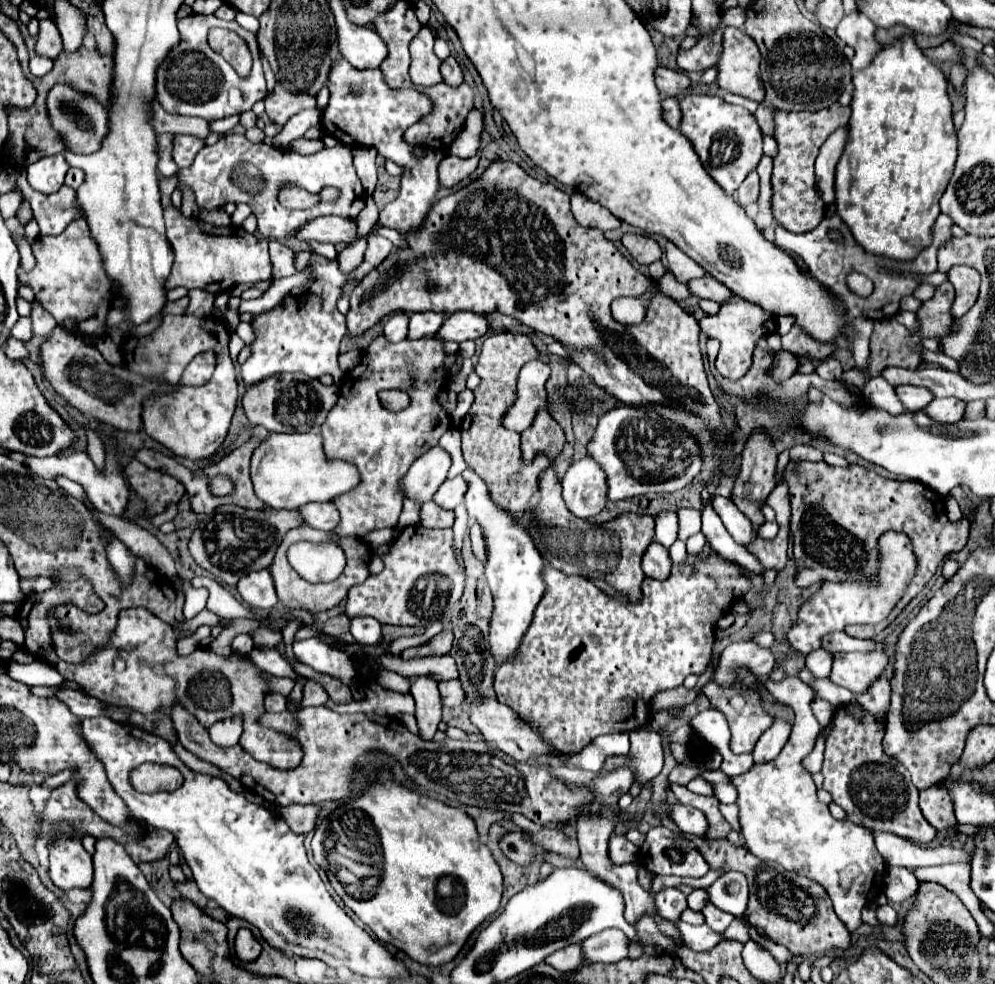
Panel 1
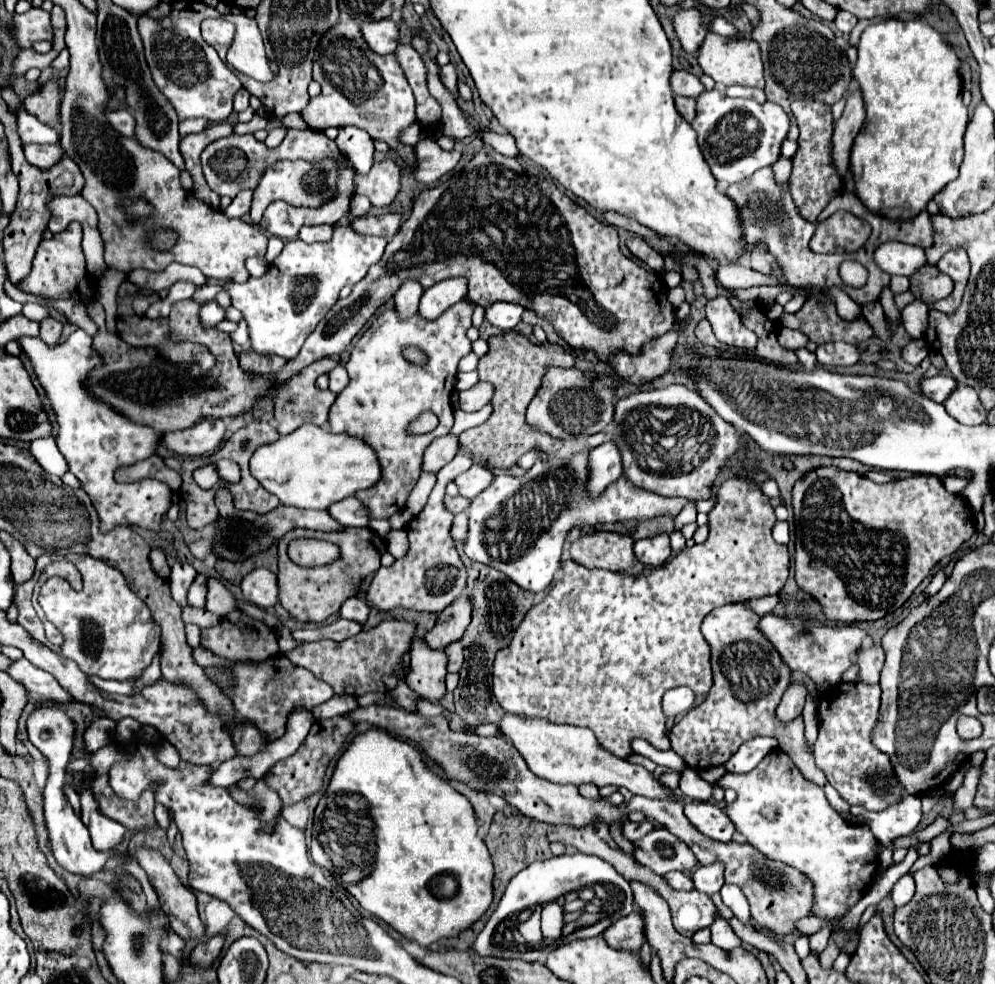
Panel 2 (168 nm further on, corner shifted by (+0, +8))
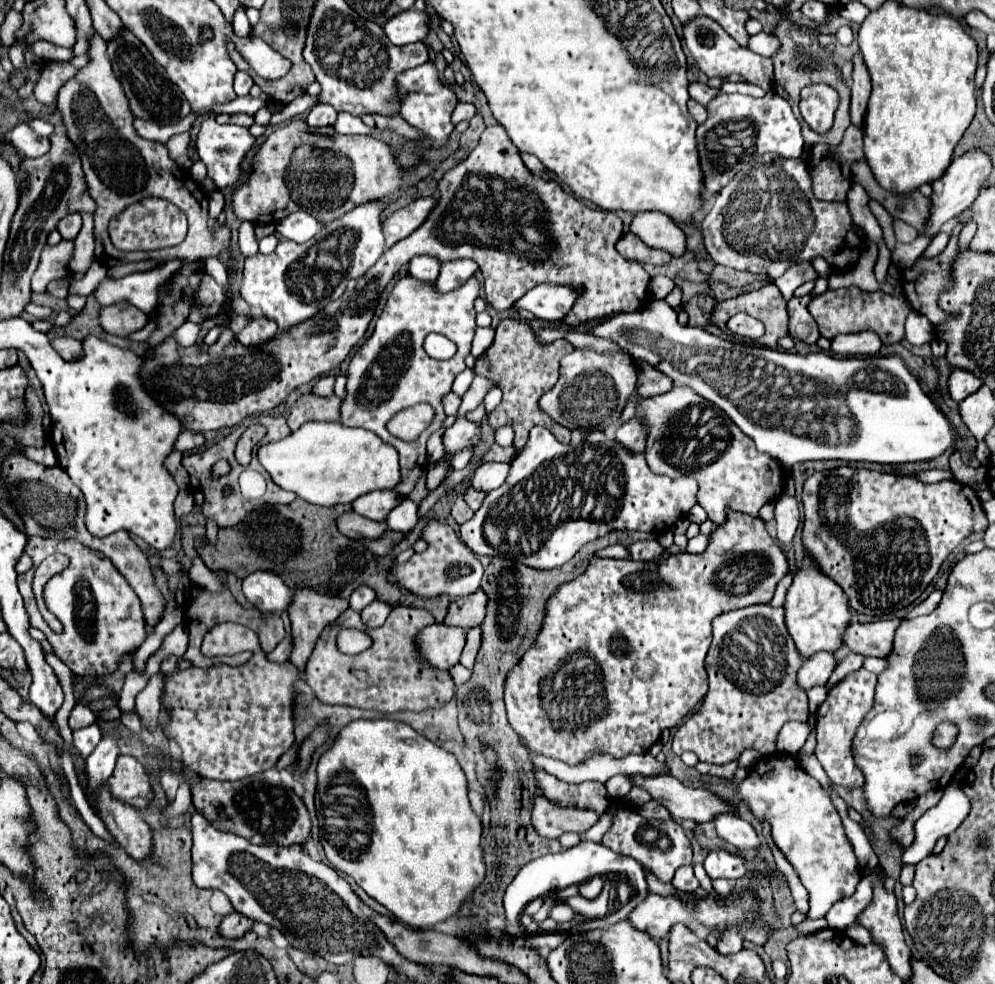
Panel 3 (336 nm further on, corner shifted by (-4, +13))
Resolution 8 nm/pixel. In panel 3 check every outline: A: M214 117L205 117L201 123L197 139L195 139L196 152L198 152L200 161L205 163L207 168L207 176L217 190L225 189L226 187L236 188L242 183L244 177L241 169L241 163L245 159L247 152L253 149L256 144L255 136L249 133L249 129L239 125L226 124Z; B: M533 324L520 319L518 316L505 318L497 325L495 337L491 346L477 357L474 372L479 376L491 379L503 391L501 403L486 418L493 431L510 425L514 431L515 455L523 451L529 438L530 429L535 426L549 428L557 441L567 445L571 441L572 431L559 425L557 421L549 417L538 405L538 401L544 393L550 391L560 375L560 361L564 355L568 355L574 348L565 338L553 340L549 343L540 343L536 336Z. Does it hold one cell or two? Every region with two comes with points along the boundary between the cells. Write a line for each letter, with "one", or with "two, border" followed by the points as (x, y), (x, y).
A: one
B: one

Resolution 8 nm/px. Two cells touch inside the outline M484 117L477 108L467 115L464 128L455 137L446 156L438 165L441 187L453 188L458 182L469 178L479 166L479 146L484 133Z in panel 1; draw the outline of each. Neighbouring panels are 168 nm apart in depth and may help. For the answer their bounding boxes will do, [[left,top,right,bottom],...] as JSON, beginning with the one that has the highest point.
[[447,108,484,159],[438,154,481,188]]

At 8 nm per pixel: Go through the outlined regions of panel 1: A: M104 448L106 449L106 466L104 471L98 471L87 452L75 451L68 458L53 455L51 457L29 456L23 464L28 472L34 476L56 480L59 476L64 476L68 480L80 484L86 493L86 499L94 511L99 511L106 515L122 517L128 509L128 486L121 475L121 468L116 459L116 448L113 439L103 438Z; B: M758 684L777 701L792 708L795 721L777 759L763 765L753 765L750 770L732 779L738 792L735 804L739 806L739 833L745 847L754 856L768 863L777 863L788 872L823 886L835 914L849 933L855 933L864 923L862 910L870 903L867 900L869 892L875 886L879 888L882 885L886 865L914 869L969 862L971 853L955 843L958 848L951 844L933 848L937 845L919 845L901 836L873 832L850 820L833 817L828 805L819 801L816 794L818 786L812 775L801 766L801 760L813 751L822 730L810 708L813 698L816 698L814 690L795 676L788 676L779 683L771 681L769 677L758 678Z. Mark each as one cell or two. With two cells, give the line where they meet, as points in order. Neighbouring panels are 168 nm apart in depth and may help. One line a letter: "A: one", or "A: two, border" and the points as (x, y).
A: one
B: two, border (874, 832), (874, 844), (886, 864)

